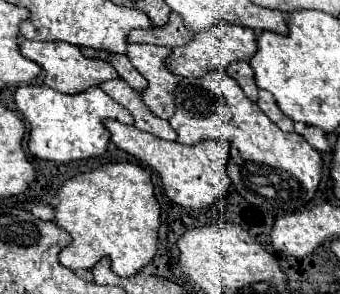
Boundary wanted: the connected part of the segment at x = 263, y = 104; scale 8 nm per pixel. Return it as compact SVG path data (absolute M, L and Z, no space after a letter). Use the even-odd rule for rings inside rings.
M259 91L257 105L277 127L281 127L281 131L293 131L293 121L281 113L281 109L277 107L277 103L275 103L273 95L269 95L269 91Z

